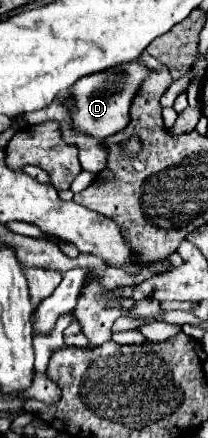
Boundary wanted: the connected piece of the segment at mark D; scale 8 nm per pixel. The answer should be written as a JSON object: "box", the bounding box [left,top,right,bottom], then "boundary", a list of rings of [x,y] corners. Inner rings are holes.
{"box":[68,63,144,139],"boundary":[[[126,63],[114,67],[112,71],[102,71],[100,75],[88,75],[88,79],[74,83],[68,93],[68,97],[76,103],[76,111],[70,111],[74,129],[104,139],[120,131],[120,127],[126,127],[128,107],[132,103],[132,95],[136,95],[136,87],[140,87],[140,79],[144,79],[144,67],[140,67],[140,63]]]}

